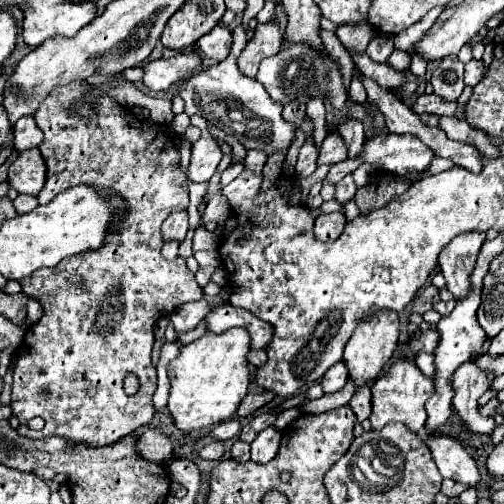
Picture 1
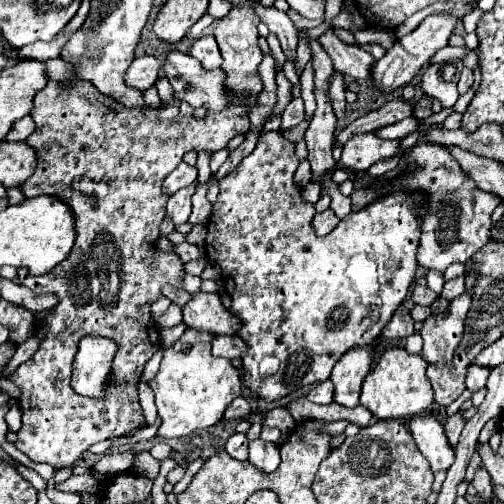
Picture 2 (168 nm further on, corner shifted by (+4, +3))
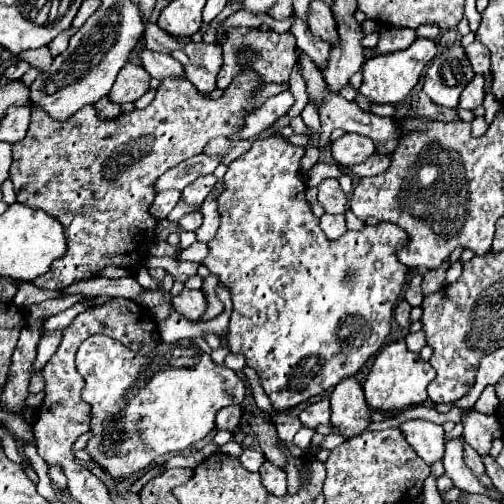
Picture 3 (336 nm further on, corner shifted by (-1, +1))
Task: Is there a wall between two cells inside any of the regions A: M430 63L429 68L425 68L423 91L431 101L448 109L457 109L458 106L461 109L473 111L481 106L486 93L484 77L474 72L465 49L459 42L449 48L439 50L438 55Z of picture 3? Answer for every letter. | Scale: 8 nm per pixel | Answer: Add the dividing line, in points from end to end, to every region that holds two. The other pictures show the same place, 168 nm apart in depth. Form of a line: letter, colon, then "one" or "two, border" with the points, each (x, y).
A: two, border (475, 73), (460, 93), (458, 105)

